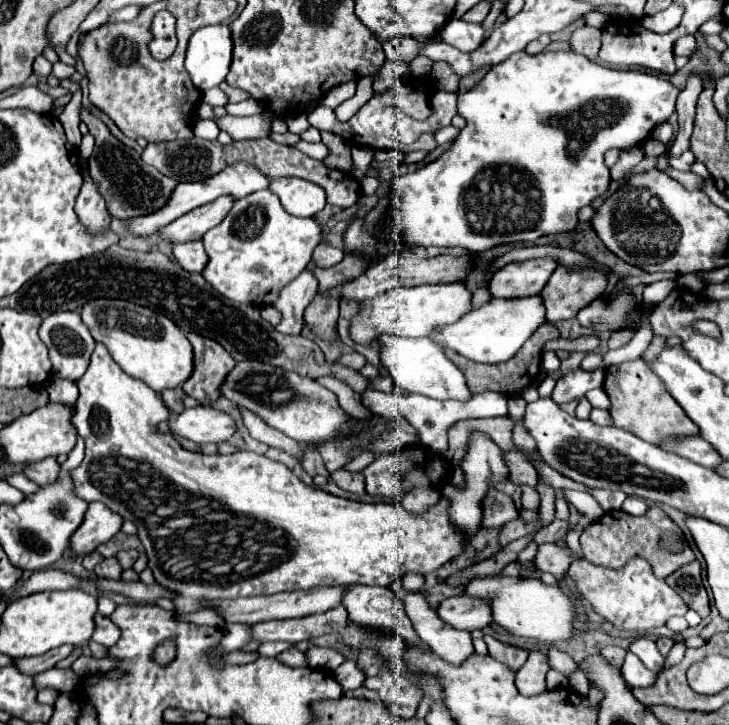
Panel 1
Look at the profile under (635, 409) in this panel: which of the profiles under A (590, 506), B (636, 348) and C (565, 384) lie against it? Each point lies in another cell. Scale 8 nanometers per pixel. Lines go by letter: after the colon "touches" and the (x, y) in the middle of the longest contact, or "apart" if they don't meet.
A: apart
B: touches (622, 362)
C: touches (604, 378)

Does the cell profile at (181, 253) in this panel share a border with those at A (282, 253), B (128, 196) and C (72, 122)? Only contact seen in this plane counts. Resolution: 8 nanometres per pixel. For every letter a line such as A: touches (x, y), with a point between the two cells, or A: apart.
A: touches (206, 253)
B: apart
C: apart

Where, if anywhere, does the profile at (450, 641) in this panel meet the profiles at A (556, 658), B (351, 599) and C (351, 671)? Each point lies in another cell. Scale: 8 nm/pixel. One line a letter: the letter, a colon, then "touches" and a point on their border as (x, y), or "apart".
A: apart
B: touches (413, 627)
C: apart

